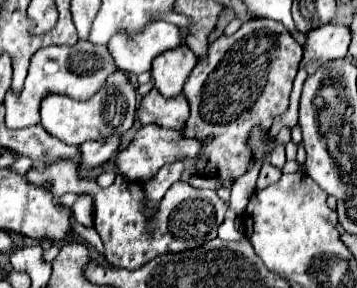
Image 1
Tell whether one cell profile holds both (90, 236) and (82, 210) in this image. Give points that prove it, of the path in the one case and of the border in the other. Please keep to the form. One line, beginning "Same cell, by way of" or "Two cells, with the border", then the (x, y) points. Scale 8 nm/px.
Two cells, with the border (74, 221), (79, 222), (79, 224), (85, 226), (85, 228), (93, 227)

